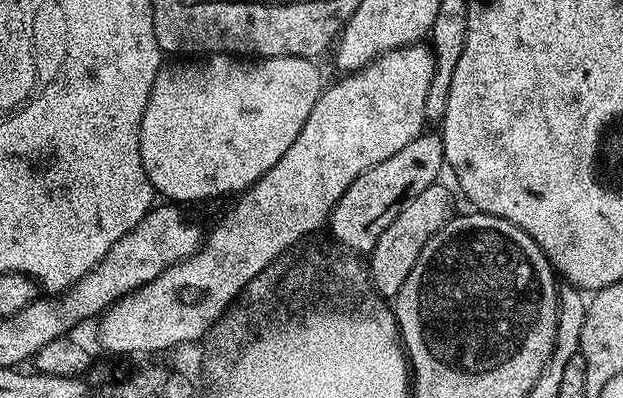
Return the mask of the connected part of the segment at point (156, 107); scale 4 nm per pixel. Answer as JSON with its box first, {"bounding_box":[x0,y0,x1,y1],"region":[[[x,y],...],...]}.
{"bounding_box":[140,54,322,204],"region":[[[214,54],[201,57],[199,60],[180,60],[177,66],[165,65],[160,75],[154,80],[154,88],[150,92],[150,100],[146,104],[146,112],[142,116],[142,128],[140,129],[140,155],[142,156],[142,168],[146,168],[146,176],[150,180],[153,191],[160,194],[161,199],[172,204],[185,204],[184,202],[204,202],[207,198],[220,198],[223,194],[239,196],[259,180],[282,156],[286,156],[286,148],[298,140],[314,104],[320,98],[322,85],[320,86],[320,70],[317,63],[310,58],[260,58],[259,60],[245,60],[240,56],[226,54]]]}

